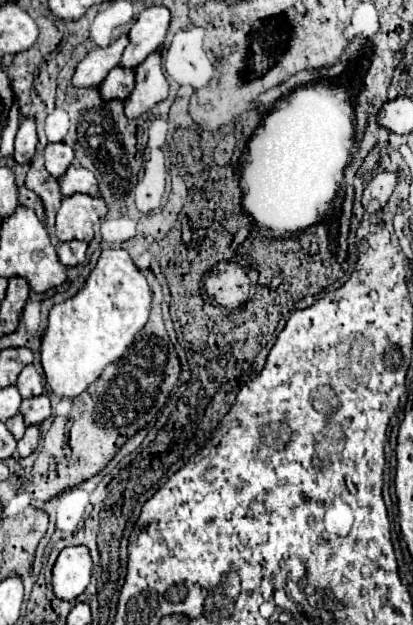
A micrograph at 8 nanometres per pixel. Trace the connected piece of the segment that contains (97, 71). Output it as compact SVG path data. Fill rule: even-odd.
M120 36L116 42L112 42L106 48L96 48L92 52L86 54L86 58L78 64L72 82L78 88L86 88L86 86L100 86L104 82L104 78L108 76L108 72L120 64L122 52L128 44L128 36Z

